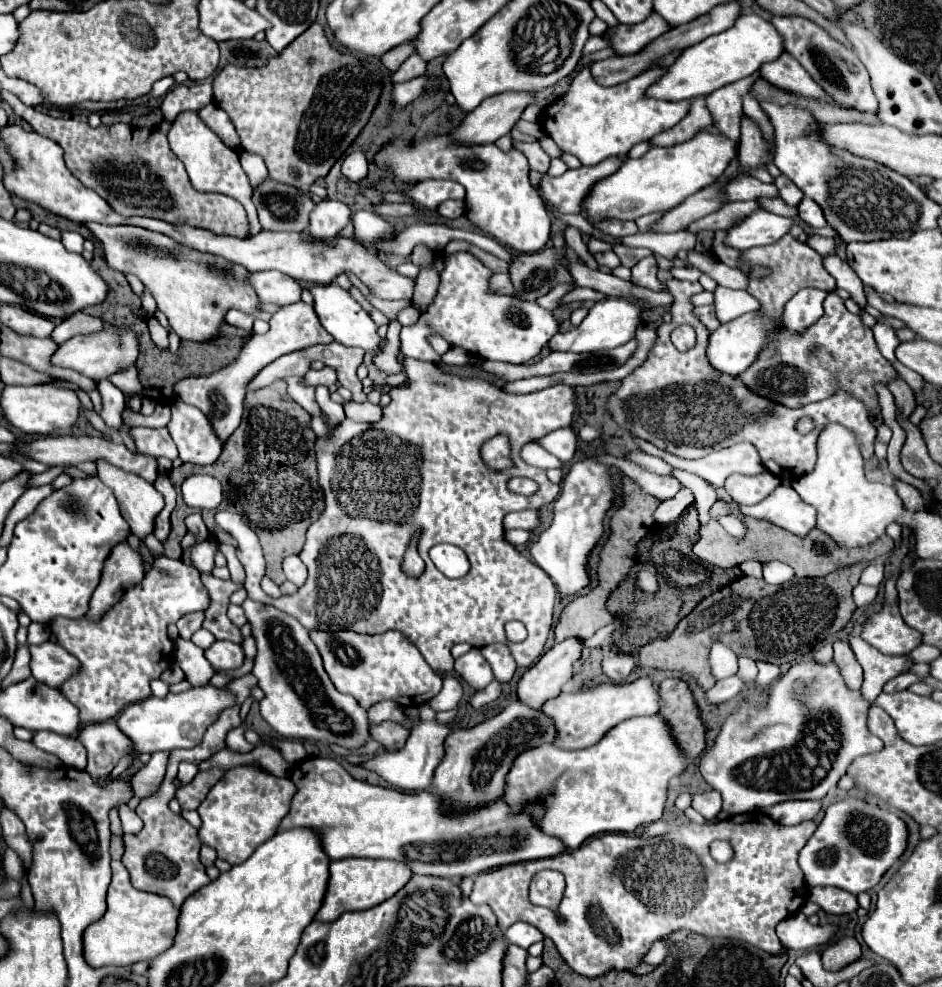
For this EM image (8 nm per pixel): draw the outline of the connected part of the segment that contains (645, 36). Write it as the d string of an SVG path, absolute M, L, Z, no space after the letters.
M650 14L644 22L634 26L624 24L612 26L602 34L602 38L610 44L610 48L616 54L634 54L640 52L650 40L658 38L666 30L670 30L670 26L658 14Z

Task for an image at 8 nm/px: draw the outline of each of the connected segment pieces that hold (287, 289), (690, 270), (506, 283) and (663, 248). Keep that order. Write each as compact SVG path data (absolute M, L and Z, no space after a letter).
M276 270L268 272L250 272L250 286L254 286L254 292L262 302L274 302L280 306L288 306L300 300L300 284Z
M682 266L682 268L672 268L672 276L678 280L692 280L696 282L700 278L700 270L696 266Z
M494 274L490 276L490 290L496 294L514 294L508 274Z
M642 232L621 239L626 246L642 246L648 248L660 256L672 258L678 254L678 250L692 250L696 244L696 234L684 232L684 234L658 234L658 236L646 236Z

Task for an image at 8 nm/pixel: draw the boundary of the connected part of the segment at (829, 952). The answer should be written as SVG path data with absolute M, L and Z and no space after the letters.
M842 936L822 950L822 962L826 970L840 970L842 966L858 960L860 956L860 944L852 936Z

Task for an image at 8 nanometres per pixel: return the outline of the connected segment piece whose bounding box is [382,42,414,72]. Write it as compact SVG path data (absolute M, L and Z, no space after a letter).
M406 42L406 44L400 44L400 46L392 48L390 52L386 52L386 54L382 56L382 64L384 64L390 72L396 72L396 70L400 68L400 64L402 64L410 54L414 54L414 50L408 46L408 42Z

